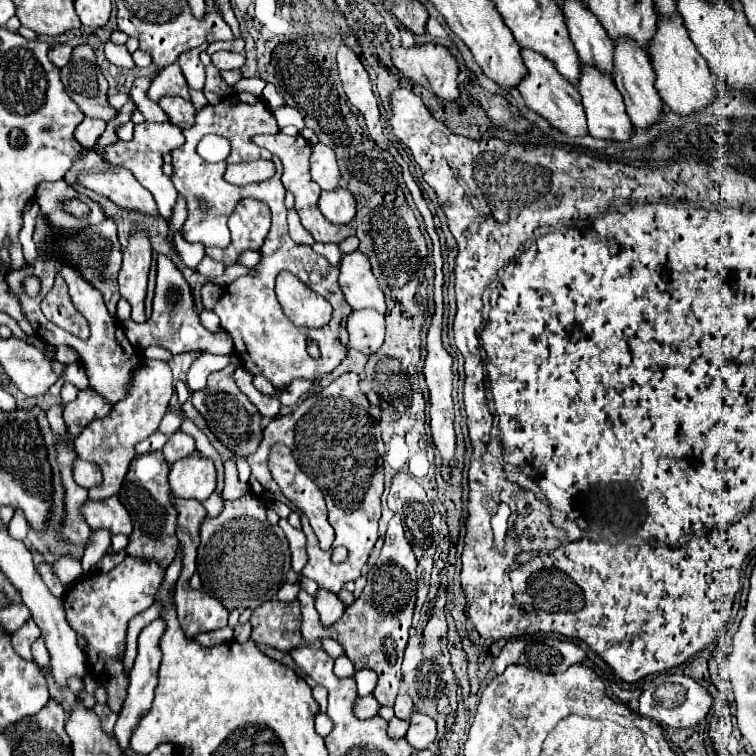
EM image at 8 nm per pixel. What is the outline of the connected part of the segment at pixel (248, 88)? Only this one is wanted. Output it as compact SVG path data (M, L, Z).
M257 77L242 78L233 89L236 93L249 92L256 97L261 97L266 82Z

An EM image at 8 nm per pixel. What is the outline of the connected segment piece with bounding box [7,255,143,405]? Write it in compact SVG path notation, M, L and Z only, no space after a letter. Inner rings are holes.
M39 255L37 263L35 263L33 267L23 267L23 269L19 269L19 271L11 271L11 273L7 275L7 283L11 285L11 291L15 291L17 297L21 297L23 311L27 313L27 319L31 321L31 325L33 325L33 329L37 331L39 339L43 339L45 343L51 343L51 345L55 345L55 347L57 347L57 345L69 345L69 347L73 347L73 349L77 351L77 355L79 355L79 363L85 367L85 375L87 375L87 379L89 379L89 387L91 387L93 391L97 391L107 403L115 405L115 403L119 403L121 399L127 397L127 391L129 391L129 385L131 385L131 381L133 381L133 375L135 375L135 371L137 371L137 369L141 367L141 363L143 363L143 355L141 355L139 351L135 351L135 347L129 343L127 335L123 333L121 325L115 323L115 319L109 315L109 311L107 311L107 307L105 307L105 303L103 303L103 295L101 295L95 287L87 285L87 283L79 277L79 273L75 273L75 269L71 269L71 265L67 265L67 263L63 263L63 261L55 263L55 259L57 259L55 255ZM29 275L35 275L35 277L39 279L39 283L41 283L41 291L39 291L37 297L29 297L29 295L25 293L25 289L21 287L23 281L25 281L25 277L29 277ZM57 275L61 275L61 277L65 279L65 283L69 285L69 295L71 295L73 305L77 307L77 311L79 311L79 313L87 319L87 323L89 323L91 337L89 337L87 341L81 341L81 339L73 337L71 333L67 333L65 329L57 327L55 323L51 323L51 321L41 313L39 303L41 303L41 299L51 291L53 281L55 281Z

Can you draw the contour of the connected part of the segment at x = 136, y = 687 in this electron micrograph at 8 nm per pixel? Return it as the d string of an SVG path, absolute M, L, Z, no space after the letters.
M155 619L151 621L139 635L139 653L135 659L135 665L129 673L129 693L127 699L123 703L123 709L119 713L119 719L115 723L115 739L117 745L125 751L129 747L129 739L133 735L133 729L137 727L137 723L141 721L143 715L147 715L147 711L151 709L151 701L153 701L153 689L157 685L157 671L159 671L159 661L161 661L161 653L159 653L159 637L163 635L163 621Z

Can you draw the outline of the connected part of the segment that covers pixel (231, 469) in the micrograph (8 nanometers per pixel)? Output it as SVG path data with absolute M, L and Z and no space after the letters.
M227 461L225 463L225 473L227 473L227 481L225 481L225 489L223 489L223 497L233 501L239 499L243 495L249 493L249 485L241 483L237 477L237 469L235 469L235 461Z

